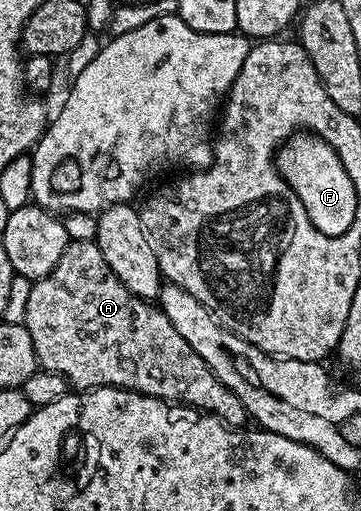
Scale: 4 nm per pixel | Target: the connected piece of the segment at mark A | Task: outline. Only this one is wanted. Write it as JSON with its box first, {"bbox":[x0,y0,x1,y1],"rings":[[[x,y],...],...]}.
{"bbox":[24,240,247,427],"rings":[[[97,240],[71,241],[50,274],[31,284],[24,324],[32,335],[39,366],[66,378],[75,390],[130,389],[201,409],[231,427],[247,424],[244,403],[216,379],[208,363],[188,347],[157,304],[132,295],[112,275]]]}

